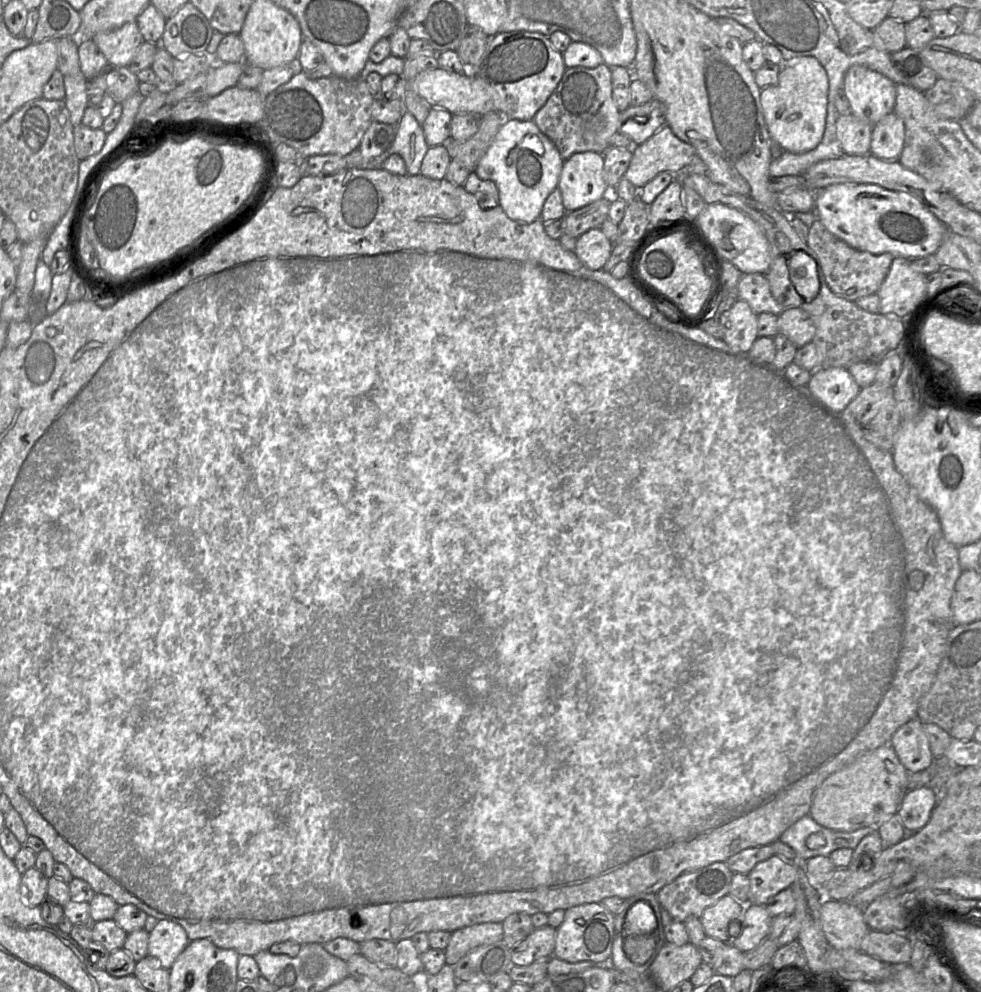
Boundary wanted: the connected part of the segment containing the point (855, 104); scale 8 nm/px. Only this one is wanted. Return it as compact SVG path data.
M851 66L843 77L850 113L874 125L894 112L896 84L867 67Z

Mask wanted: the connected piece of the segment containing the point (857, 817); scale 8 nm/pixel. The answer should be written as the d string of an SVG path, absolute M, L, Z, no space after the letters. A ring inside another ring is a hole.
M882 745L826 778L813 794L809 815L821 826L836 831L875 827L897 814L908 791L908 775L893 747Z

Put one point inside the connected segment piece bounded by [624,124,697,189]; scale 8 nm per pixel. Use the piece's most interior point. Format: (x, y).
(663, 151)

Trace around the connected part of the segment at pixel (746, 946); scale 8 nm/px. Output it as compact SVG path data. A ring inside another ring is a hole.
M746 904L742 915L741 934L727 943L731 943L741 952L755 949L768 937L772 919L764 905Z

